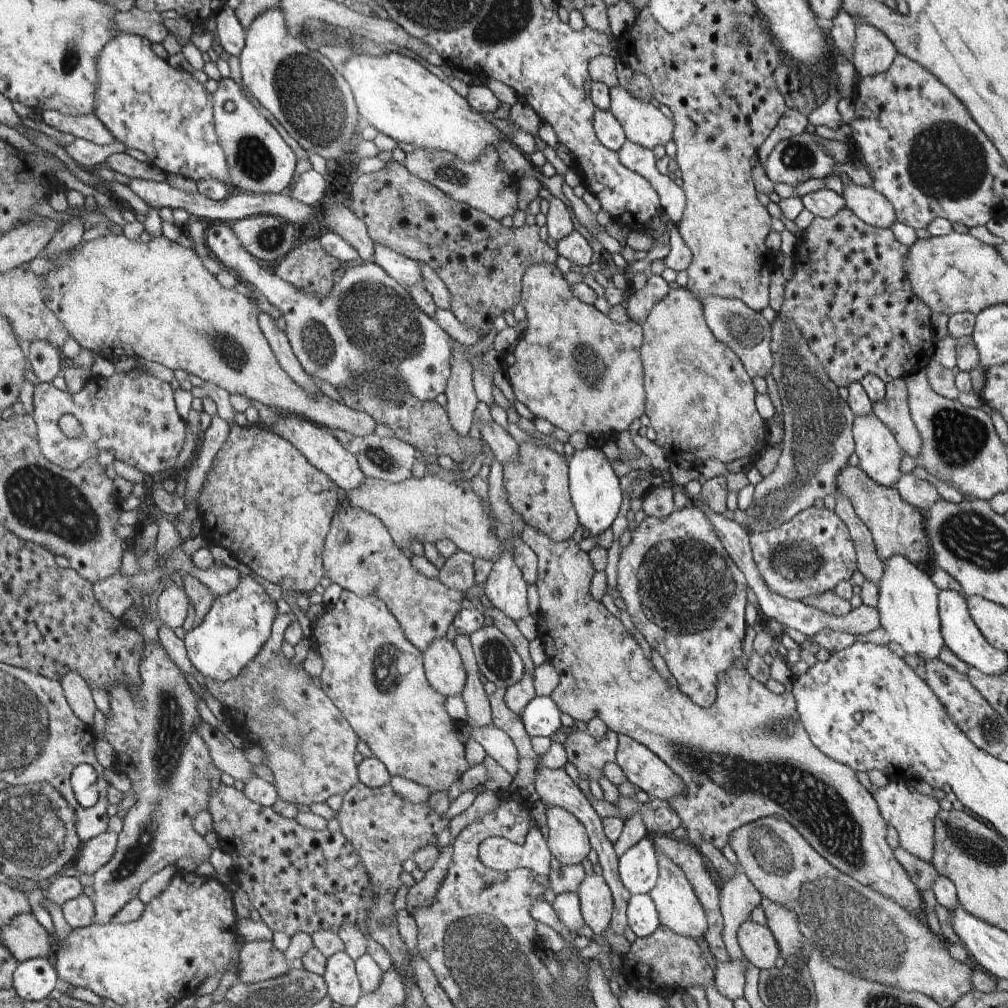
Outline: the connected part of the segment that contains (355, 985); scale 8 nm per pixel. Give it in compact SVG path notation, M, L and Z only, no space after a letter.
M346 951L334 953L327 958L326 972L323 974L327 996L341 1006L354 1006L364 996L357 972L355 959Z

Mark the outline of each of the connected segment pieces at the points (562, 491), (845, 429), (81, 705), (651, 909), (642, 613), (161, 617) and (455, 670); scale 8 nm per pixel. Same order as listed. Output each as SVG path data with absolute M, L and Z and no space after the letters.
M530 441L519 444L517 459L505 462L503 465L503 485L507 491L507 499L511 507L523 518L526 525L548 535L557 543L567 541L578 528L578 517L576 516L575 506L570 502L568 494L568 462L564 456L560 456L554 451L553 446L541 445Z
M776 316L772 321L772 352L775 364L772 365L771 374L776 381L786 418L783 424L785 426L785 435L782 441L782 453L775 469L755 486L751 507L746 510L748 519L745 523L745 528L750 533L754 531L765 533L779 528L780 525L788 522L800 511L812 507L818 498L822 500L822 498L824 499L828 494L831 494L837 500L834 511L846 523L852 537L857 552L857 571L861 572L865 579L878 584L880 578L883 577L885 564L878 558L872 533L857 517L852 503L837 492L835 483L837 474L848 464L848 458L855 451L855 440L852 430L855 414L848 406L848 403L838 395L838 386L831 381L824 365L809 349L808 341L802 334L800 327L792 319L785 321L782 317Z
M70 671L61 680L68 702L72 710L83 719L88 726L93 726L97 704L93 699L93 692L84 677L78 671Z
M650 894L631 895L627 906L627 924L638 937L647 937L659 928L659 913Z
M690 504L682 507L675 513L669 514L664 518L648 517L636 527L631 534L631 542L621 550L620 559L617 566L617 587L626 603L626 610L631 616L635 628L638 628L649 642L652 648L655 648L660 656L664 658L666 664L676 678L680 691L687 694L692 702L701 707L709 707L715 704L716 700L716 676L720 672L727 671L732 668L732 662L736 658L742 656L742 640L744 640L744 632L746 632L746 622L744 622L744 608L746 608L746 579L743 570L738 564L734 564L735 559L731 557L726 547L722 544L718 533L714 530L710 519L700 510L696 504Z
M173 583L168 585L158 599L157 622L166 623L170 628L182 626L186 622L190 606L185 589Z
M447 637L437 638L423 651L423 666L428 682L440 694L454 696L466 686L467 674L460 653Z

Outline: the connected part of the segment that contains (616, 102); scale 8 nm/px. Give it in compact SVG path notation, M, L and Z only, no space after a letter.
M619 84L609 89L609 97L609 110L622 123L628 141L654 150L673 139L673 119L667 118L652 103L634 98Z

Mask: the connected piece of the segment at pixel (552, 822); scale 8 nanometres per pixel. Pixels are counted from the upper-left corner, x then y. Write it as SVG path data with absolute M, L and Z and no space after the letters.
M556 805L546 808L546 818L551 856L562 865L584 862L591 848L585 826L565 808Z

